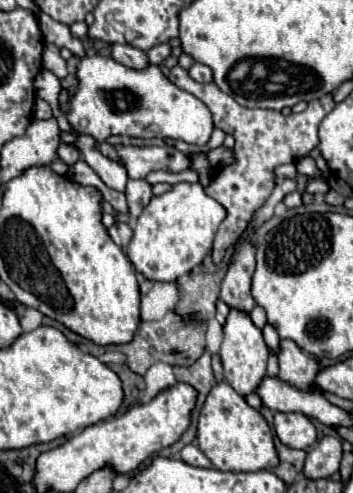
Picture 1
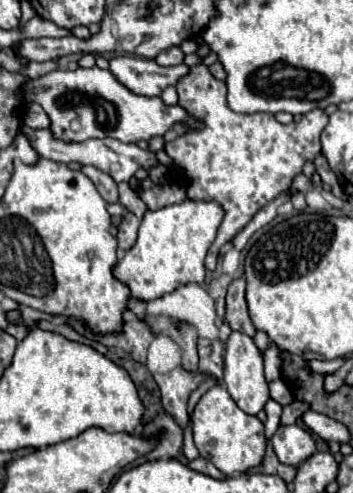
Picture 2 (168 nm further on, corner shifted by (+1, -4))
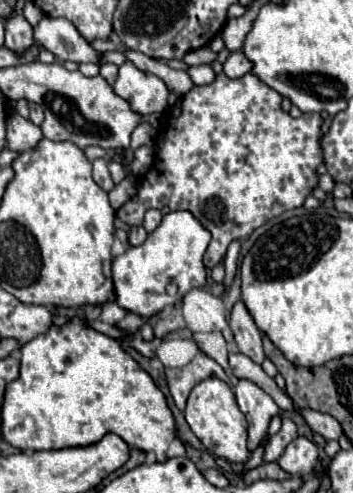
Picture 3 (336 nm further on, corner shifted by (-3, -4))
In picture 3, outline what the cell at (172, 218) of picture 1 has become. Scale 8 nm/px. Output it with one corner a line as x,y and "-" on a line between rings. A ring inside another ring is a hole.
173,211
163,217
161,225
149,233
147,241
139,247
129,247
123,255
113,261
113,291
115,303
129,313
135,313
143,319
149,319
161,313
167,305
175,305
185,297
187,291
195,287
203,287
207,279
207,271
203,265
203,253
211,241
211,233
201,227
201,223
189,211

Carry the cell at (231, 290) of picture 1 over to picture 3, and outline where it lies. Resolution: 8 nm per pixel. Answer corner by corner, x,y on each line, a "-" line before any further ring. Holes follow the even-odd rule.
243,301
235,303
235,307
231,311
229,327
235,335
235,343
239,347
239,353
247,355
251,361
261,365
265,361
265,353
261,347
261,331
257,329
257,325
255,325
253,317
249,315
247,307
243,305

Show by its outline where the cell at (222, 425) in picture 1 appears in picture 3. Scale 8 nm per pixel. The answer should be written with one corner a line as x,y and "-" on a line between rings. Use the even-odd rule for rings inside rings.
207,377
205,381
197,383
189,393
185,419
193,433
201,439
201,443
217,457
223,457
233,463
245,463
251,455
247,449
247,429
245,429
245,415
237,409
237,401
233,401
231,387
217,379

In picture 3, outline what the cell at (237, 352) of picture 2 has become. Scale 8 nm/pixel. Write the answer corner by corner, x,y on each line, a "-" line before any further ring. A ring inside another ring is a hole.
241,379
239,385
235,387
235,397
237,397
239,409
243,411
249,423
247,447
253,453
265,439
269,421
273,415
279,413
279,407
263,389
259,389
255,383
245,381
245,379

